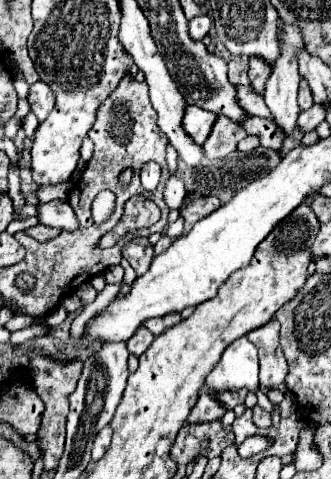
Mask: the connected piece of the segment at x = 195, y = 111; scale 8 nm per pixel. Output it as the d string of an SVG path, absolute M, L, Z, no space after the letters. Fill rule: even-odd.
M186 106L184 110L184 132L188 132L188 136L192 136L192 140L196 140L196 144L204 144L204 140L208 138L208 132L212 130L212 124L216 120L216 114L196 108L196 106Z

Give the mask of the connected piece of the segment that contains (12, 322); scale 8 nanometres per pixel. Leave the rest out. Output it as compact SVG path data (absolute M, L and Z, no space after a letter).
M16 314L12 319L10 319L5 324L5 328L11 332L15 332L25 327L31 326L32 324L35 324L36 322L37 322L37 318L35 317Z

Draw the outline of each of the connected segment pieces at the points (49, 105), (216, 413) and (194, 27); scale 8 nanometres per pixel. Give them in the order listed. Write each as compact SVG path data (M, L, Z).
M42 80L32 84L30 86L30 96L28 96L28 102L30 102L30 108L32 112L38 116L40 122L44 122L50 114L50 110L54 108L54 102L56 102L56 96L54 92L50 90L48 84L44 84Z
M204 388L200 390L200 396L198 396L198 402L196 406L192 408L190 416L188 416L188 424L198 424L198 422L212 422L212 420L218 420L224 416L224 408L220 406L220 402L216 402L208 392L204 392Z
M196 16L190 20L190 34L192 34L192 40L202 40L208 32L210 32L210 26L212 26L212 20L208 16Z

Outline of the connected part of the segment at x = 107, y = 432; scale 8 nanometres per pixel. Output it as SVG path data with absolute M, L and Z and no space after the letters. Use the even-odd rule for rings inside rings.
M106 426L98 432L98 436L94 440L94 446L92 446L92 460L100 460L104 456L104 452L110 446L110 438L112 438L112 428L110 426Z

